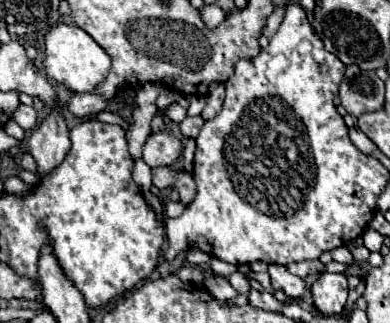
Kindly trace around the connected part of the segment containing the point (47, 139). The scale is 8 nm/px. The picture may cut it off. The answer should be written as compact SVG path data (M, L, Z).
M51 113L42 124L37 126L27 139L29 153L33 155L37 163L35 175L39 179L45 179L51 175L67 155L71 141L69 141L69 129L65 125L63 117L57 117L59 113Z

